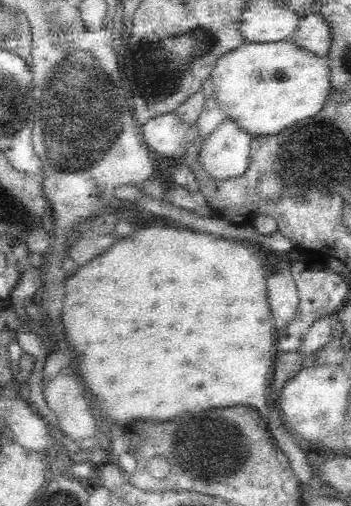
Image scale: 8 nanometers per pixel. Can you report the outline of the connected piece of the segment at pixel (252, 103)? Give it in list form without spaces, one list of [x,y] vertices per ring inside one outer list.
[[[291,41],[249,43],[222,55],[210,75],[213,98],[230,121],[252,135],[276,135],[290,125],[314,117],[331,91],[326,57],[313,55]]]

